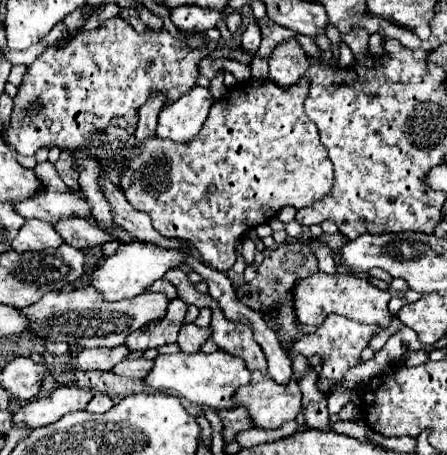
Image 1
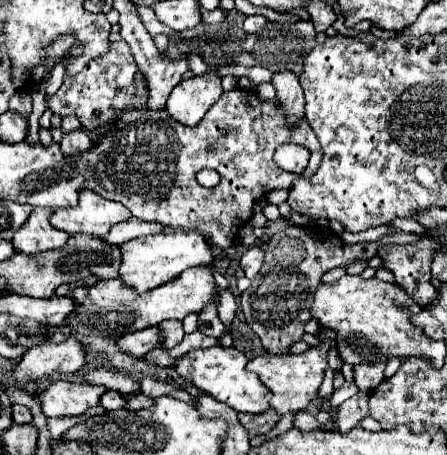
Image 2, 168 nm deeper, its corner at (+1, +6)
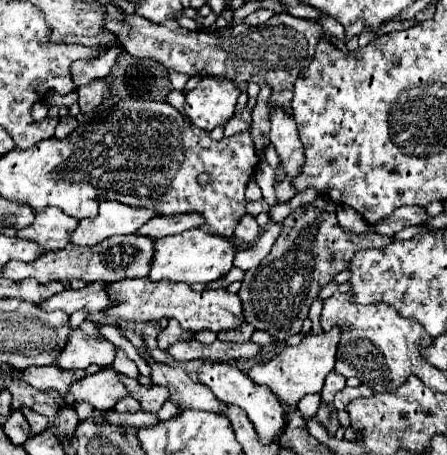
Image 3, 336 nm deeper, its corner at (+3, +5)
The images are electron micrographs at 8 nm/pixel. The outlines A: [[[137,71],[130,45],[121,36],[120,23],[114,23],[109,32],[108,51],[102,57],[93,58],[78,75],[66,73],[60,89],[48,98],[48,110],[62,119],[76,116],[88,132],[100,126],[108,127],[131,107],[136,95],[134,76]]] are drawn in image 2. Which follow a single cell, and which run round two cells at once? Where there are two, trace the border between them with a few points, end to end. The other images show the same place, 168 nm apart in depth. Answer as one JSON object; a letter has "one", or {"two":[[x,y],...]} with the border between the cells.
{"A":"one"}

